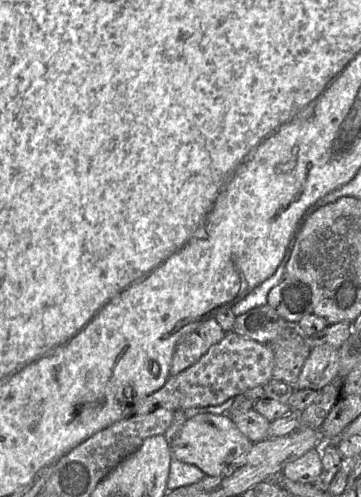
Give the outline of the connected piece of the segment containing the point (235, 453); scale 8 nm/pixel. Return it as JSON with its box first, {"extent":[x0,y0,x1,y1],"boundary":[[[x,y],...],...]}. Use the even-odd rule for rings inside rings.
{"extent":[171,413,253,476],"boundary":[[[201,413],[187,419],[171,443],[172,456],[184,463],[193,464],[207,476],[229,473],[249,452],[253,443],[237,428],[228,414]]]}

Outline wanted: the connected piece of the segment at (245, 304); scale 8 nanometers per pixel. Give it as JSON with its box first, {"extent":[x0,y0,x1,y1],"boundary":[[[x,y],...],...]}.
{"extent":[231,218,304,317],"boundary":[[[304,218],[297,224],[296,228],[294,229],[291,235],[292,241],[290,244],[288,244],[286,248],[286,254],[284,255],[275,273],[259,286],[257,286],[245,298],[231,307],[231,310],[236,317],[246,313],[253,308],[267,304],[267,298],[270,290],[274,286],[278,285],[282,279],[284,279],[286,264],[290,259],[292,249],[294,247],[297,235],[302,227],[303,221]]]}

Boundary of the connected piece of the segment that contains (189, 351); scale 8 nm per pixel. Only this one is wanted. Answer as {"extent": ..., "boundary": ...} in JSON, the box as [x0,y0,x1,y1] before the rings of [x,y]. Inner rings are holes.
{"extent":[170,318,226,376],"boundary":[[[211,318],[202,323],[196,330],[183,337],[175,347],[170,376],[177,375],[197,363],[225,335],[226,333],[216,319]]]}

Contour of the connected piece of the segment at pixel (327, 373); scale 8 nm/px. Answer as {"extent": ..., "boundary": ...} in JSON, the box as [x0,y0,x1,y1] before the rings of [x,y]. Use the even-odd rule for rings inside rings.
{"extent":[294,345,339,390],"boundary":[[[321,345],[311,349],[294,389],[321,390],[338,377],[339,348]]]}

